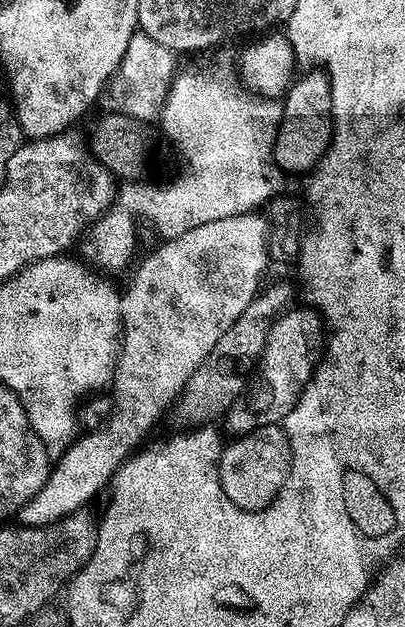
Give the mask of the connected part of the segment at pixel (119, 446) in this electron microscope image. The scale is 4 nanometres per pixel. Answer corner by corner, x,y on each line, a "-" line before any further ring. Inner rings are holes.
263,214
222,217
222,221
206,221
206,225
198,225
198,229
182,233
182,237
163,240
157,251
150,252
135,264
132,280
120,296
122,342
110,380
112,413
99,427
84,433
88,435
81,434
75,443
69,445
66,453
51,464
42,489
38,489
32,500
19,509
18,519
23,526
45,527
65,519
75,511
87,508
88,502
111,484
116,470
145,442
143,439
163,417
164,410
175,399
177,402
181,398
190,377
218,345
222,333
226,333
226,329
246,313
246,305
260,294
265,282
264,274
270,264
269,240
270,223

